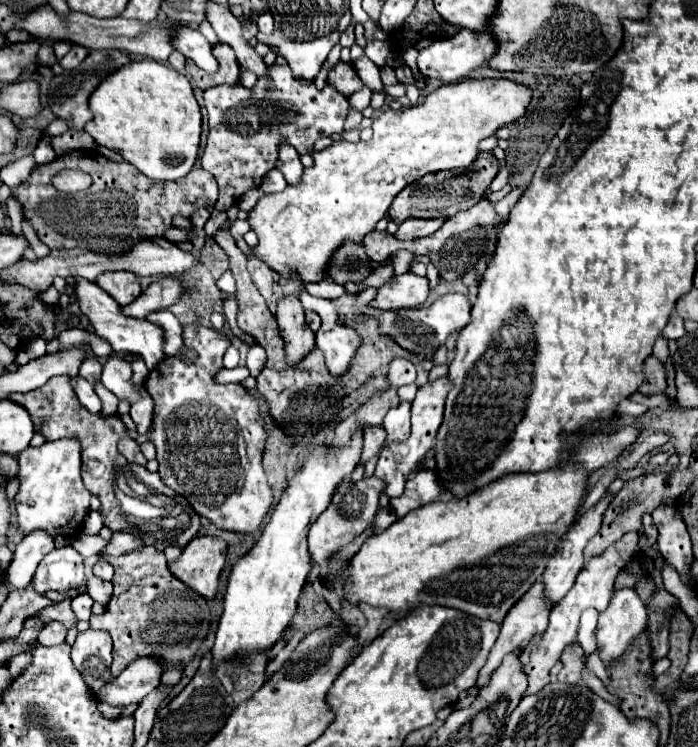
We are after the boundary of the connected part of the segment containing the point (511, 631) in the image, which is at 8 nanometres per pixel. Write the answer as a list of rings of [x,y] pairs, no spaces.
[[[535,582],[535,584],[529,588],[529,592],[523,594],[523,598],[507,612],[507,616],[505,616],[505,620],[503,620],[503,624],[501,624],[501,634],[499,634],[495,646],[491,648],[491,654],[489,654],[489,658],[487,658],[487,664],[485,664],[485,666],[481,668],[481,672],[479,672],[479,680],[477,680],[477,684],[475,684],[477,690],[481,690],[483,686],[487,686],[487,682],[491,680],[491,674],[497,670],[497,666],[501,666],[501,662],[503,662],[503,658],[505,658],[507,654],[511,654],[511,652],[521,652],[521,650],[531,642],[533,636],[539,636],[539,634],[543,634],[543,630],[547,630],[549,610],[551,610],[551,606],[549,606],[549,602],[547,602],[545,596],[543,596],[543,584],[541,584],[541,582]]]

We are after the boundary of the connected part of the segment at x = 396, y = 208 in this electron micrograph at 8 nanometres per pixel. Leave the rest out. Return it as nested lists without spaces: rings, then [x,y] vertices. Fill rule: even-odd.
[[[407,186],[407,188],[395,198],[393,208],[391,208],[391,218],[393,218],[395,222],[401,222],[401,220],[405,220],[405,218],[431,218],[431,216],[425,216],[421,210],[413,212],[413,208],[411,208],[411,186]],[[393,212],[399,214],[399,216],[393,216]]]

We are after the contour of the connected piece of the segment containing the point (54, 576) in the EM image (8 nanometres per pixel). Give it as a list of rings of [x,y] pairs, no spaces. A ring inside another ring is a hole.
[[[71,544],[55,548],[37,566],[33,576],[35,592],[44,595],[49,590],[78,590],[85,583],[84,570],[83,558]]]

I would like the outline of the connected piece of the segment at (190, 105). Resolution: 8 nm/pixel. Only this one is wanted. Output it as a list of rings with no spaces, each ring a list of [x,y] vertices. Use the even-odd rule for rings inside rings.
[[[139,60],[107,76],[107,82],[91,94],[93,120],[85,130],[97,144],[121,154],[137,170],[155,180],[179,180],[187,176],[199,154],[201,112],[189,80],[155,60]]]

